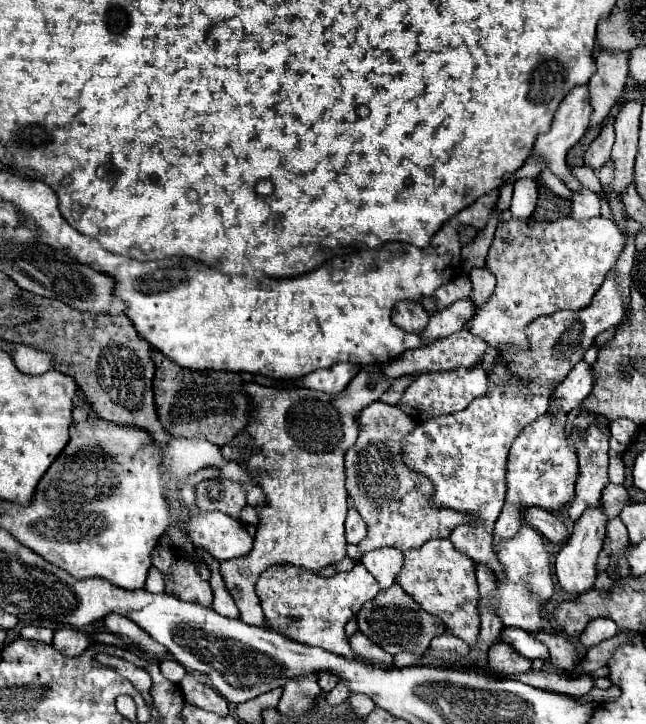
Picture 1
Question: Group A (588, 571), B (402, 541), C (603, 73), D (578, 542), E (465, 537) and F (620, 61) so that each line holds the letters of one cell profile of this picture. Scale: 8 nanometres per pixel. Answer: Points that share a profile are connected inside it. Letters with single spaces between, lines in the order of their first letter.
A D
B
C F
E

